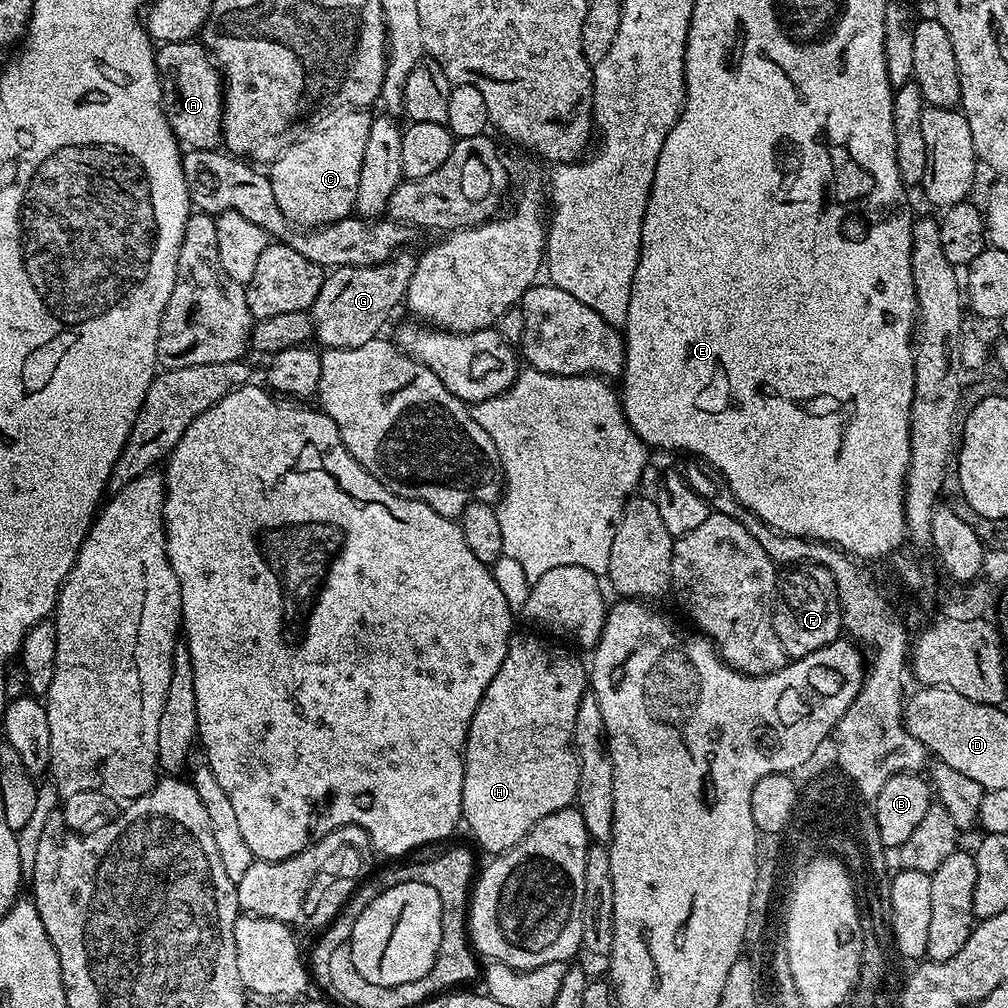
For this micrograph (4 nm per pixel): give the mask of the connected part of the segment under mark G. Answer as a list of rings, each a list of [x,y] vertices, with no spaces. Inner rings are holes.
[[[401,250],[386,262],[357,268],[334,268],[325,275],[322,290],[312,303],[310,315],[317,345],[329,348],[357,348],[377,339],[384,323],[408,295],[410,278],[416,273],[417,257]]]

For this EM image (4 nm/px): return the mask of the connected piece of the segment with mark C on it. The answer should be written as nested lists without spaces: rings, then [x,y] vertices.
[[[345,111],[335,122],[325,123],[319,130],[307,133],[296,143],[290,145],[281,154],[279,160],[272,161],[270,179],[274,190],[274,198],[277,200],[282,214],[289,222],[304,230],[320,228],[324,224],[333,224],[343,220],[355,209],[358,178],[362,170],[362,154],[366,154],[366,138],[370,135],[371,125],[372,116],[367,111]]]

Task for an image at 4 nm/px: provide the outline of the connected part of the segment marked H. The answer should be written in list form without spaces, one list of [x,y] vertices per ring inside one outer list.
[[[513,635],[508,642],[508,653],[490,686],[486,686],[486,694],[482,694],[482,702],[478,702],[478,710],[474,710],[474,718],[468,727],[468,737],[464,743],[464,781],[462,782],[462,820],[472,831],[472,836],[488,851],[488,854],[509,852],[521,838],[529,832],[546,814],[554,814],[558,810],[569,807],[576,799],[576,787],[580,781],[580,764],[576,760],[576,749],[572,742],[574,734],[574,718],[578,718],[578,702],[582,702],[586,691],[586,664],[576,656],[571,656],[559,643],[551,639],[539,640],[536,636]]]

